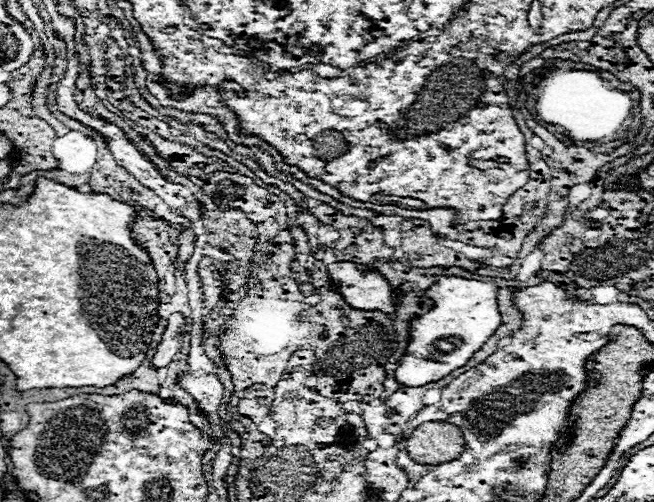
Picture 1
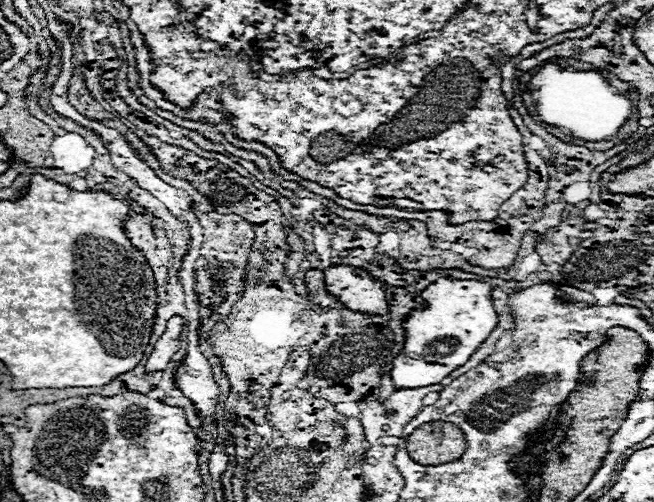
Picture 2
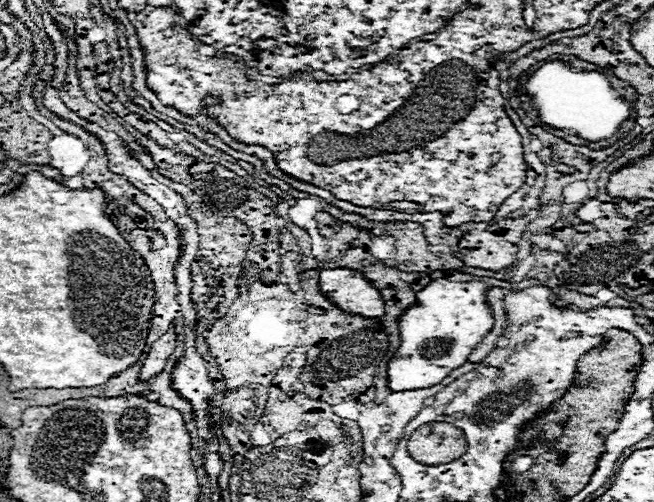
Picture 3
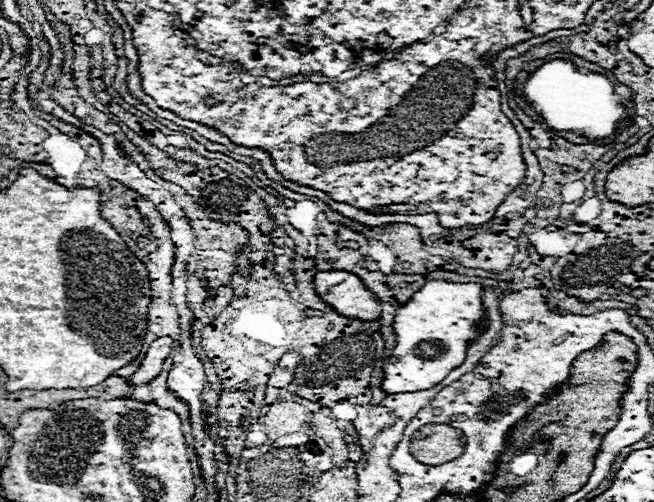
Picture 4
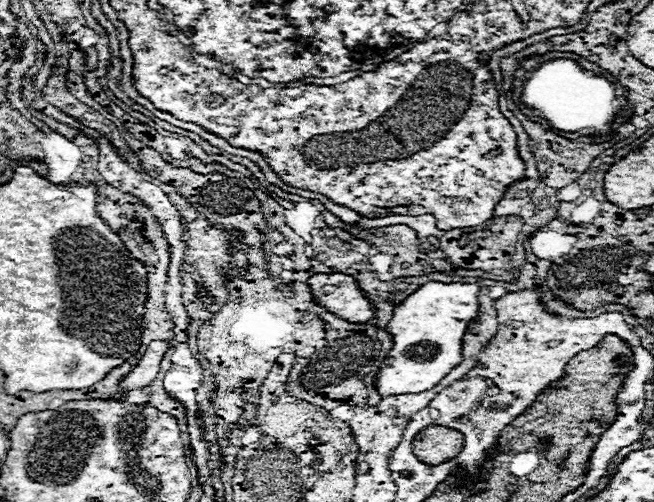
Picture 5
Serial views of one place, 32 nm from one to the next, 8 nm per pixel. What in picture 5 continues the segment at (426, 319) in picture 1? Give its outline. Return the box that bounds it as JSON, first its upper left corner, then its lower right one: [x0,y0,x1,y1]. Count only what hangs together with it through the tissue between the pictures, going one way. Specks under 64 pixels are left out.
[376,282,480,398]

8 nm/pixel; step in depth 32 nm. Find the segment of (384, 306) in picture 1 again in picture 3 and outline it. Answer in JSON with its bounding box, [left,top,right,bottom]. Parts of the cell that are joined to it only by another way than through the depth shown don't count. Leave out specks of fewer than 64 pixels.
[320,268,384,318]

